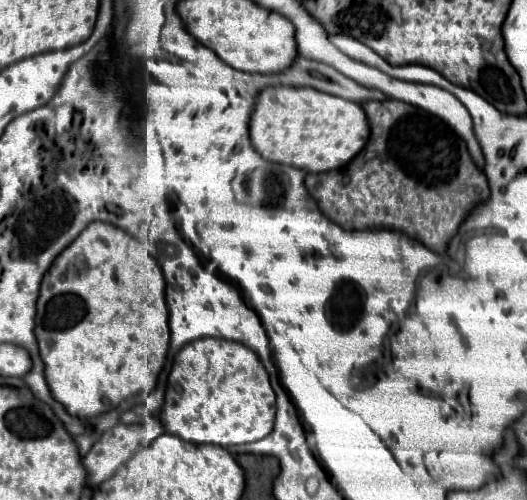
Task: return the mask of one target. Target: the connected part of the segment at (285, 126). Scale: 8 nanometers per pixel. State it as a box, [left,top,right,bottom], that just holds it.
[249,86,369,172]

